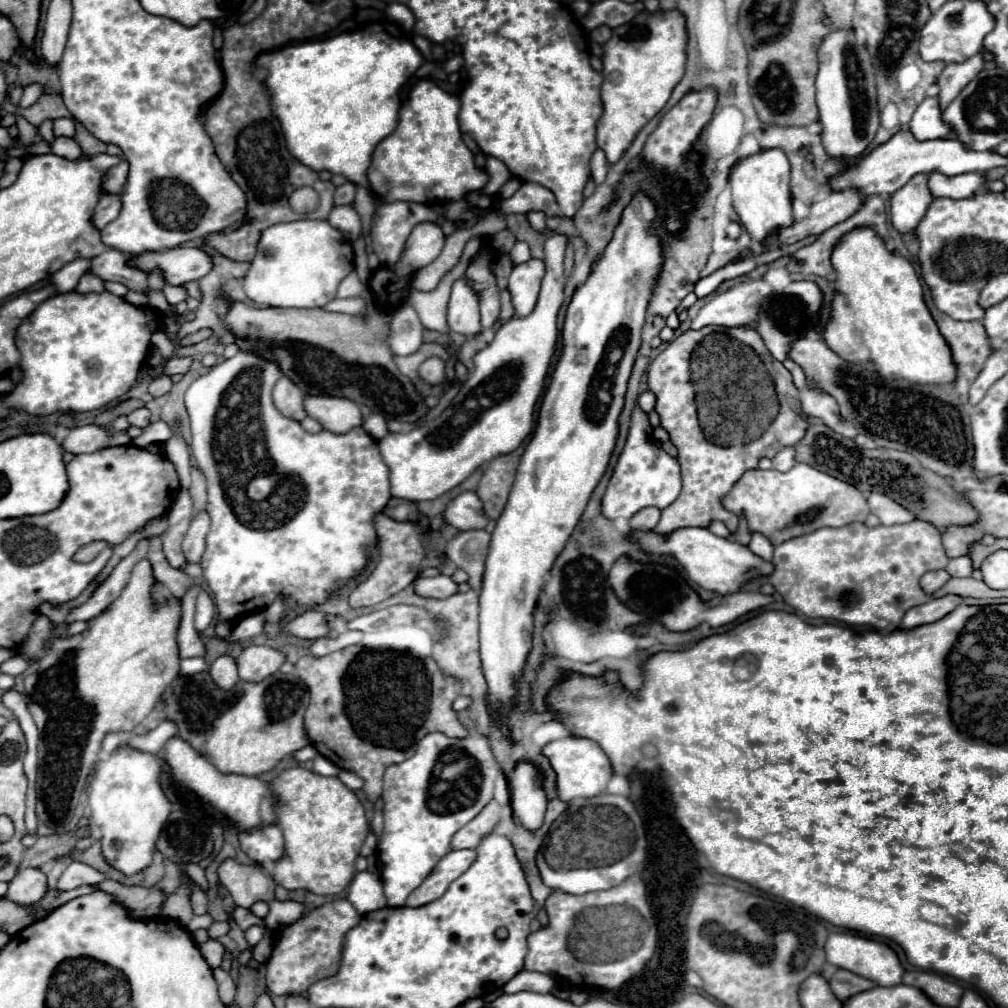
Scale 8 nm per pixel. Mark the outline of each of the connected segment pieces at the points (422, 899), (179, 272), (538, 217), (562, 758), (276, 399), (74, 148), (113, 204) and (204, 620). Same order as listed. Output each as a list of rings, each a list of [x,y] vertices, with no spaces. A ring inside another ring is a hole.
[[[475,849],[449,851],[437,863],[437,867],[425,877],[425,881],[407,897],[405,905],[407,907],[421,907],[421,905],[427,905],[427,903],[439,899],[447,891],[447,887],[471,867],[475,857],[477,857]]]
[[[175,247],[157,253],[149,251],[131,257],[129,263],[133,267],[143,269],[145,273],[161,269],[169,285],[183,285],[187,281],[197,281],[213,269],[213,261],[203,249],[189,249],[189,247]]]
[[[529,212],[527,214],[527,218],[529,219],[529,223],[535,231],[545,231],[547,229],[546,226],[546,216],[542,212]]]
[[[569,735],[563,739],[551,741],[545,745],[543,753],[549,757],[549,761],[557,773],[557,789],[559,789],[559,797],[563,801],[571,801],[577,797],[595,797],[605,791],[607,783],[613,777],[609,757],[603,753],[603,749],[595,741],[591,741],[587,737]]]
[[[281,377],[273,387],[273,403],[275,407],[289,419],[301,421],[307,417],[303,409],[303,393],[293,381],[287,381],[287,377]]]
[[[57,137],[53,141],[53,153],[61,155],[61,157],[67,157],[67,159],[79,159],[83,155],[81,147],[69,137]]]
[[[105,193],[95,207],[93,225],[97,229],[103,229],[107,223],[111,223],[119,215],[119,211],[121,211],[121,195],[119,193]]]
[[[201,591],[197,597],[197,611],[195,611],[195,629],[201,633],[215,621],[215,603],[211,597]]]

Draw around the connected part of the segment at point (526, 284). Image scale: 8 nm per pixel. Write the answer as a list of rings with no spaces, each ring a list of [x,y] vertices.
[[[529,259],[527,263],[515,265],[513,273],[509,275],[509,291],[513,297],[515,317],[527,317],[533,311],[543,275],[545,265],[541,259]]]

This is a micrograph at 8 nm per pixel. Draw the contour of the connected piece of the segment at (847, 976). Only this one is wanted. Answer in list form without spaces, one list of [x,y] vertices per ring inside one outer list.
[[[837,969],[835,975],[829,979],[829,985],[831,985],[833,993],[839,997],[839,1001],[847,1001],[847,997],[853,997],[855,993],[875,987],[873,981],[859,977],[847,969]]]

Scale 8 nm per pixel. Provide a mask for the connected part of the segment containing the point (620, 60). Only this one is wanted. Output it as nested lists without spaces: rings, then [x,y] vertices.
[[[639,11],[629,23],[613,29],[611,39],[603,45],[603,115],[597,125],[597,147],[605,151],[609,163],[617,163],[631,145],[641,127],[653,119],[669,101],[675,85],[683,79],[687,61],[685,17],[673,11]]]

